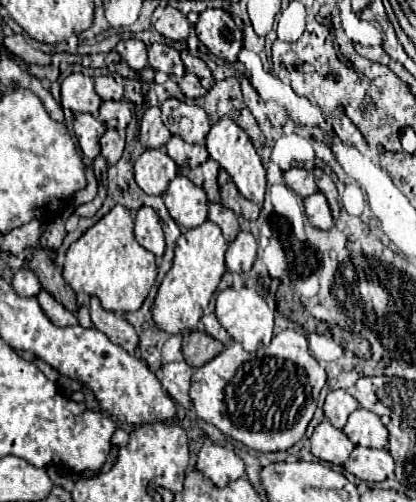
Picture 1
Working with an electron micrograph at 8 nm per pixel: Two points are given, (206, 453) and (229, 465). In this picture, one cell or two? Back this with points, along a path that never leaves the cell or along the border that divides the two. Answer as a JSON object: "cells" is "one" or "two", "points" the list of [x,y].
{"cells":"one","points":[[219,455]]}

